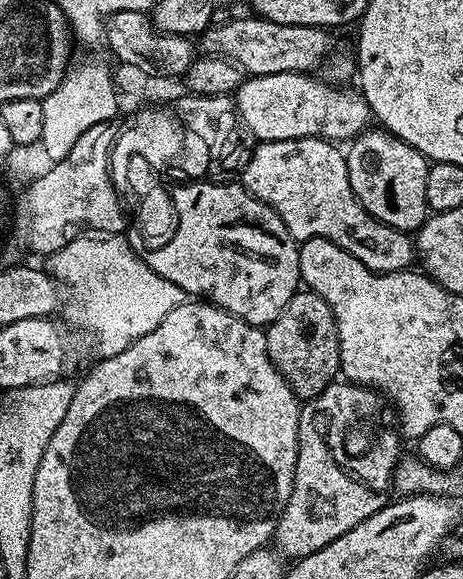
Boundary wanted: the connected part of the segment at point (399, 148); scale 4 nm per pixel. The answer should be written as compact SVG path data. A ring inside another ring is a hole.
M368 128L352 138L345 153L349 184L361 205L377 220L393 228L418 231L429 217L425 200L428 158L396 134L382 128Z

